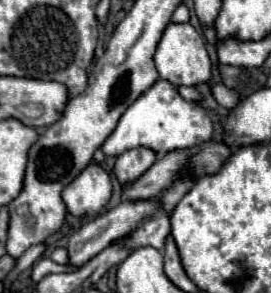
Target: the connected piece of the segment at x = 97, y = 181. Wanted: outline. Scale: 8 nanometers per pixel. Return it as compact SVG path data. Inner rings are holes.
M92 162L74 182L62 190L62 202L66 210L76 218L96 216L104 210L112 196L112 182L108 172Z

